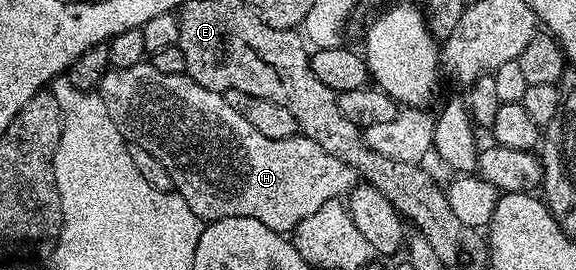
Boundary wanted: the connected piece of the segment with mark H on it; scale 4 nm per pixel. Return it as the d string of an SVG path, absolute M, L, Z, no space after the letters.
M140 64L121 68L111 68L100 80L98 93L103 95L105 108L109 108L109 116L113 124L127 139L128 143L145 148L165 168L171 171L174 193L180 194L197 212L204 223L216 222L229 216L249 216L253 220L261 220L265 228L273 228L277 233L286 235L294 231L305 216L310 216L334 198L342 199L356 185L357 175L345 160L337 160L337 156L329 156L321 144L313 144L313 140L296 136L285 140L269 140L253 128L253 124L229 108L221 94L209 88L201 88L188 78L186 74L165 76L165 72L157 72L149 64Z

